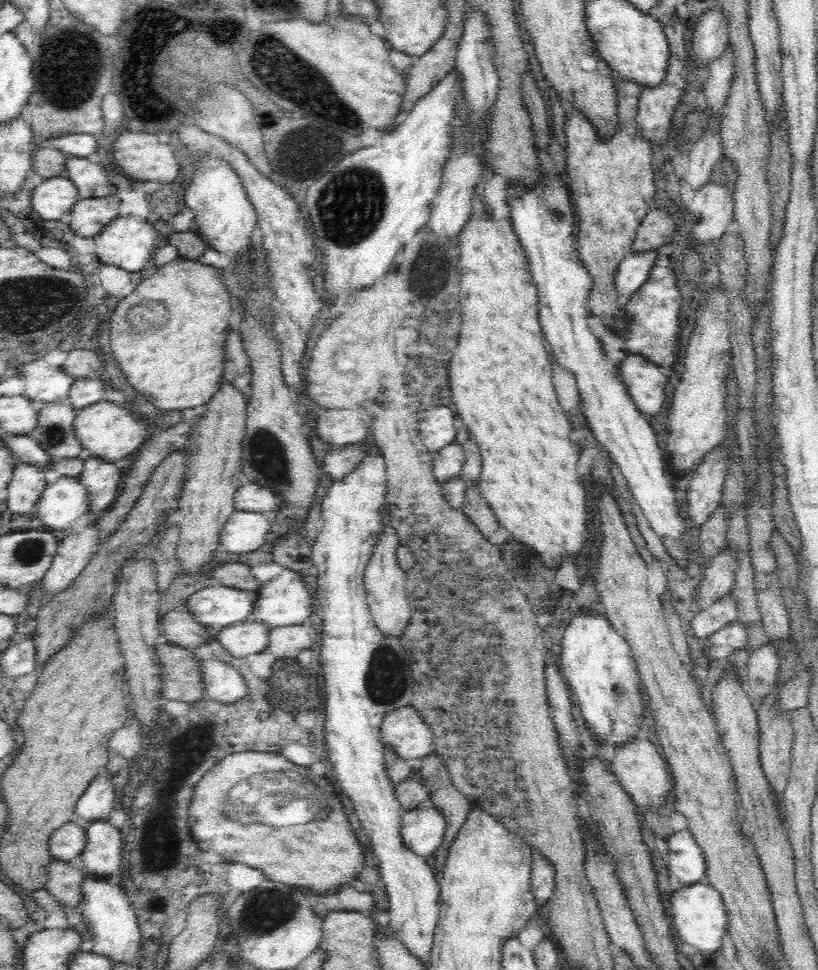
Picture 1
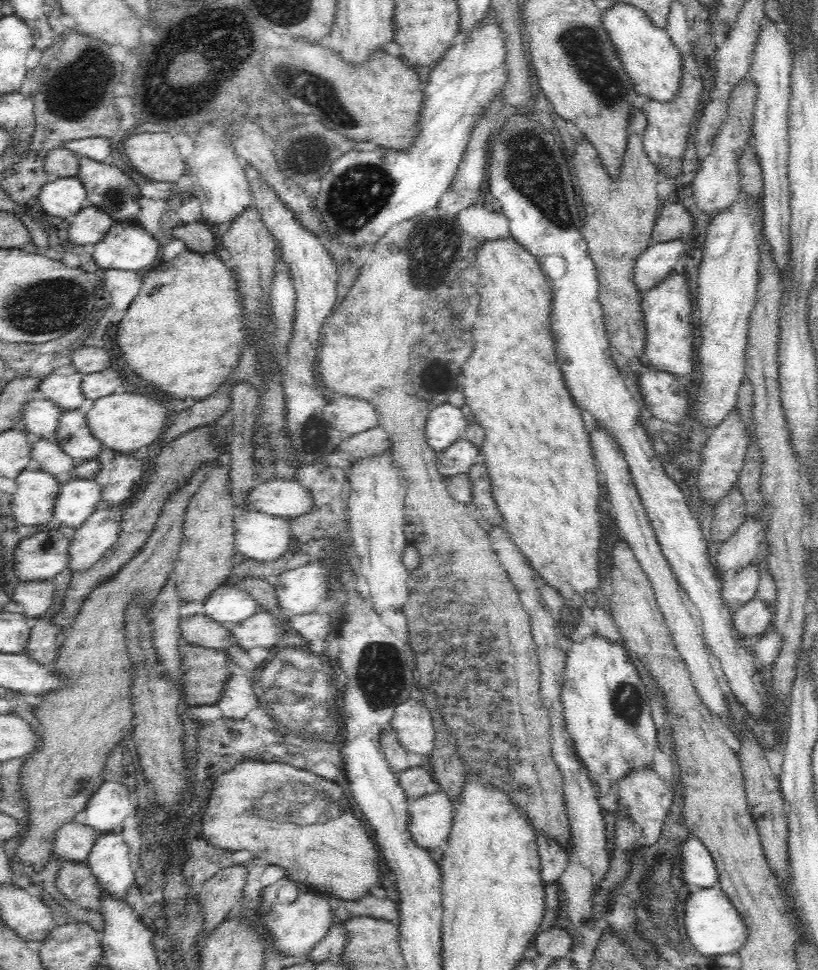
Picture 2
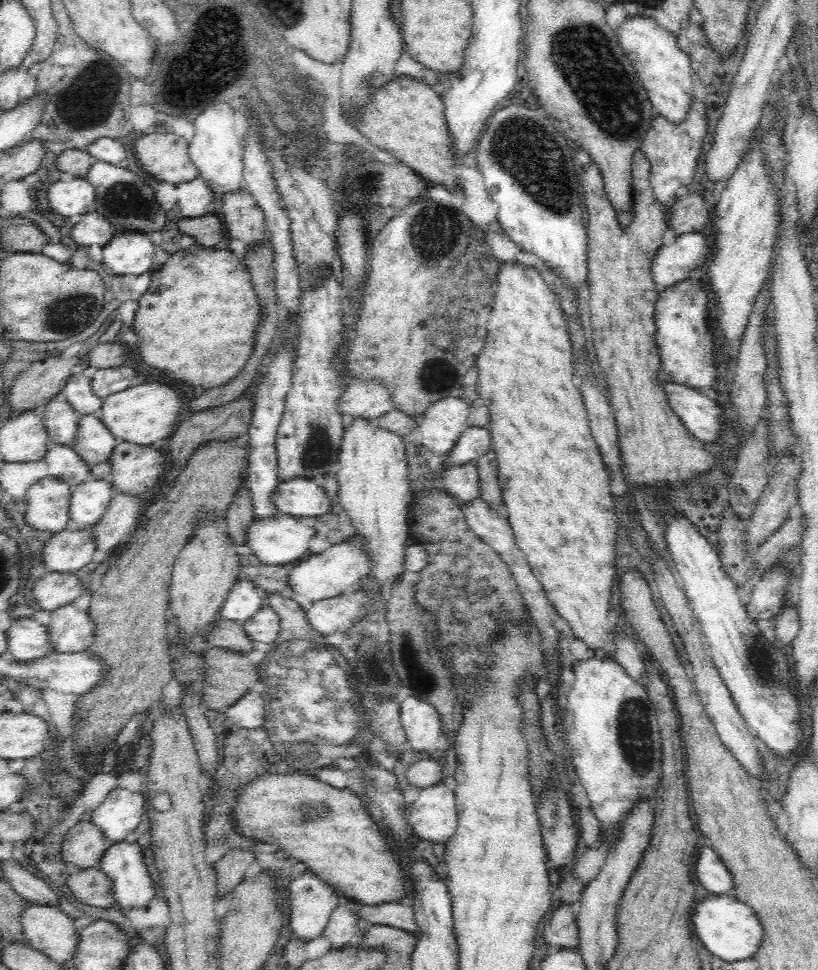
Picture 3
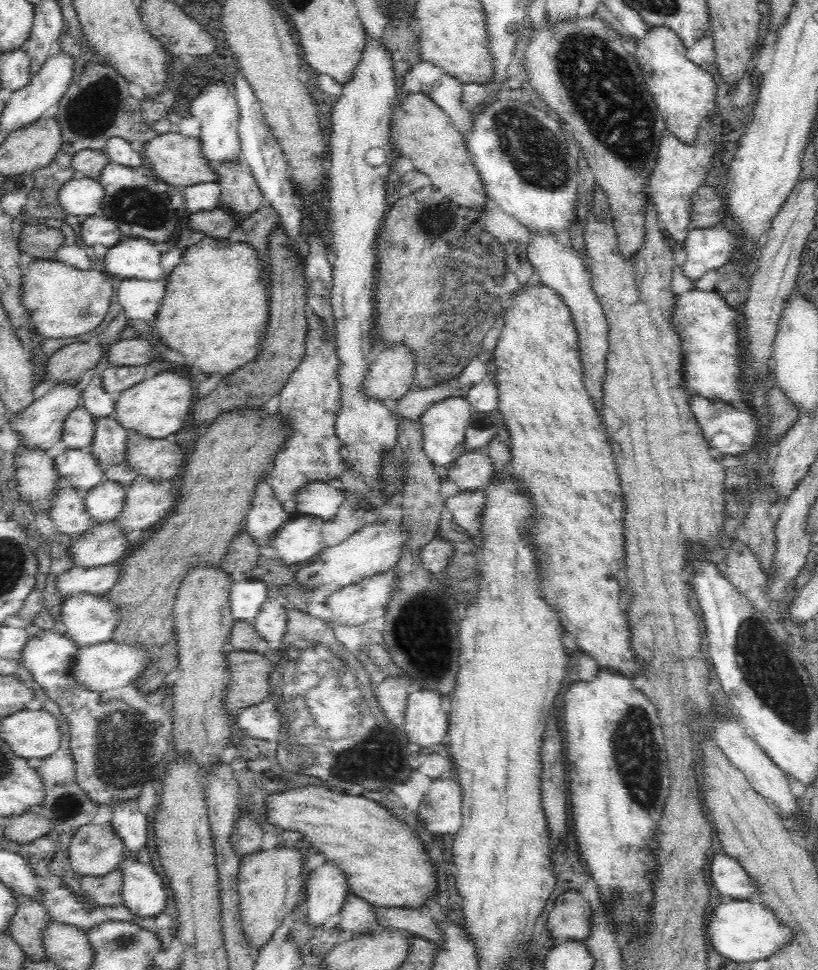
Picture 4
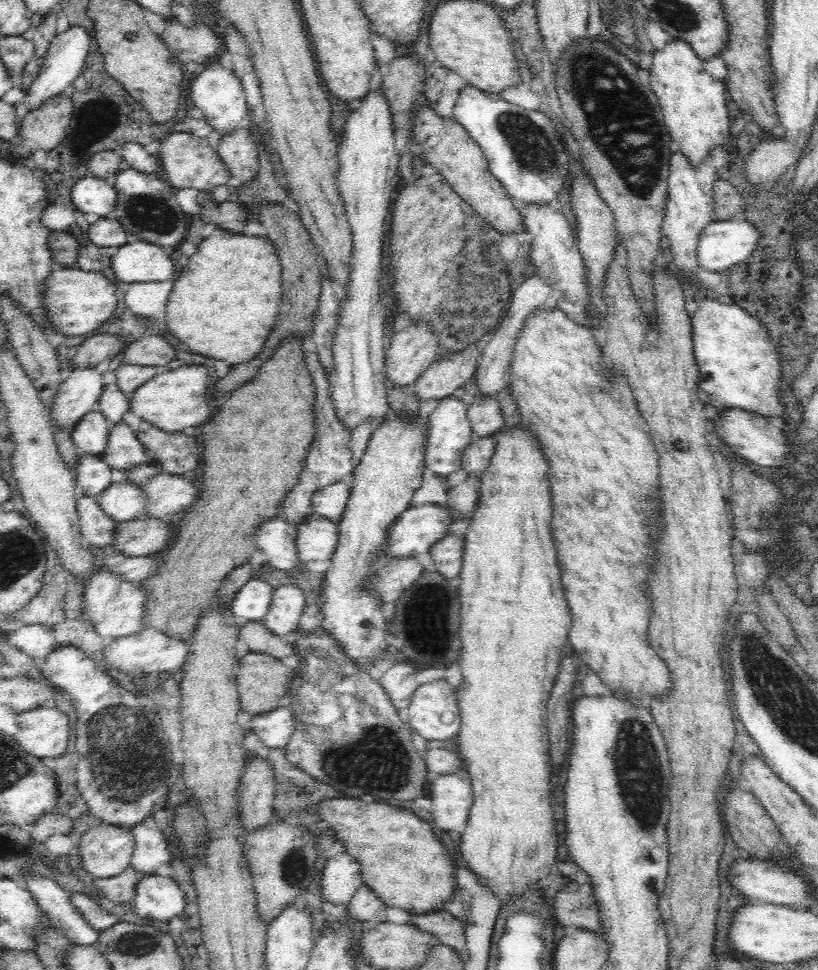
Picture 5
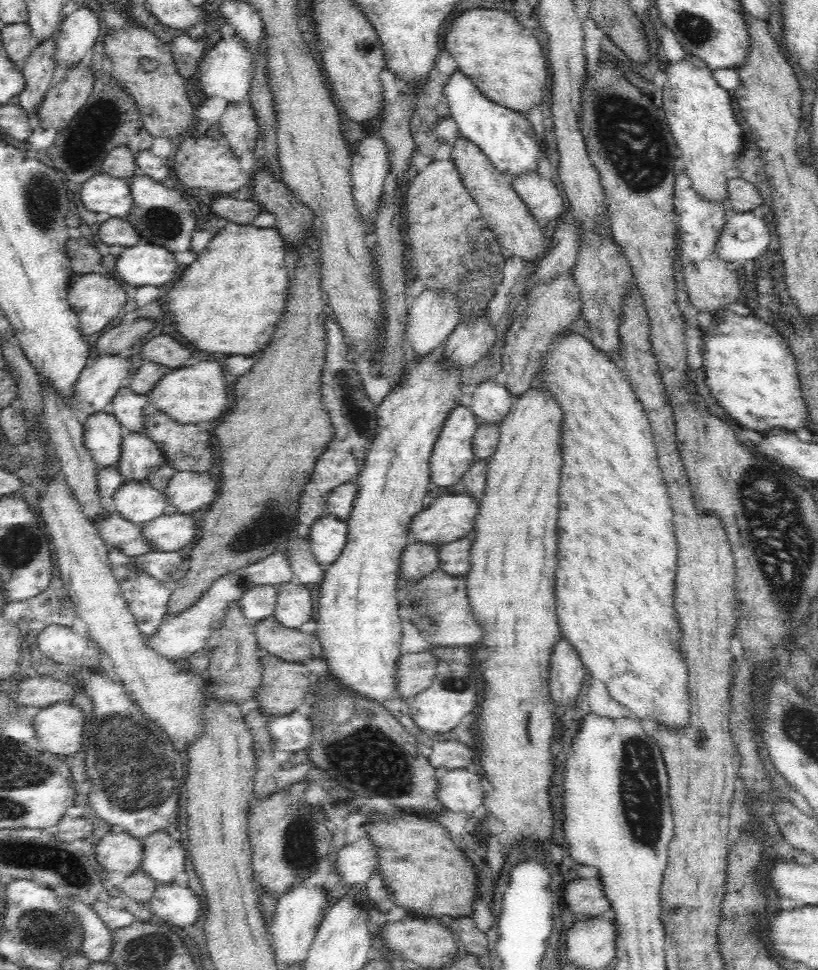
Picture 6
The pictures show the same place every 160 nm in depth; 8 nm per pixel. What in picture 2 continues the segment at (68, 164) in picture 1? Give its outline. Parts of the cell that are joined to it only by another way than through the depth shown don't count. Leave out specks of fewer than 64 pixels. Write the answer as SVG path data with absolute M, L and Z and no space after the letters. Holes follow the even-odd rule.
M78 157L78 172L74 174L86 191L86 203L93 204L108 212L115 222L136 220L138 214L138 185L134 184L128 176L124 176L118 168L102 164L86 157Z

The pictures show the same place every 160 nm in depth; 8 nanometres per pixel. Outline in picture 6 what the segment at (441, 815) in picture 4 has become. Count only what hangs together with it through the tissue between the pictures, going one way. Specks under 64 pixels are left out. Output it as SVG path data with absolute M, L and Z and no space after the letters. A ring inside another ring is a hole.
M450 769L436 778L436 796L444 810L476 817L484 799L482 776L466 769Z

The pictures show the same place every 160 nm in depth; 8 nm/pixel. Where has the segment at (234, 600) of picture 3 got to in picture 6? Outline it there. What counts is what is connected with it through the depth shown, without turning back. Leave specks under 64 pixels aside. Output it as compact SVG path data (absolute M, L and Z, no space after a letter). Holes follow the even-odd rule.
M258 585L246 589L239 598L242 614L252 623L272 617L276 602L277 586Z

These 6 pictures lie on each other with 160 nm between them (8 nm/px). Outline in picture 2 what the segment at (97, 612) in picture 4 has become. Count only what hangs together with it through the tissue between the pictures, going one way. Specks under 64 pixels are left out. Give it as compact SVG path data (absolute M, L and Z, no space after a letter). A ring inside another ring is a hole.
M52 619L38 621L30 628L28 642L22 646L20 653L44 667L52 667L60 650L61 639L56 638L58 634L60 631Z

